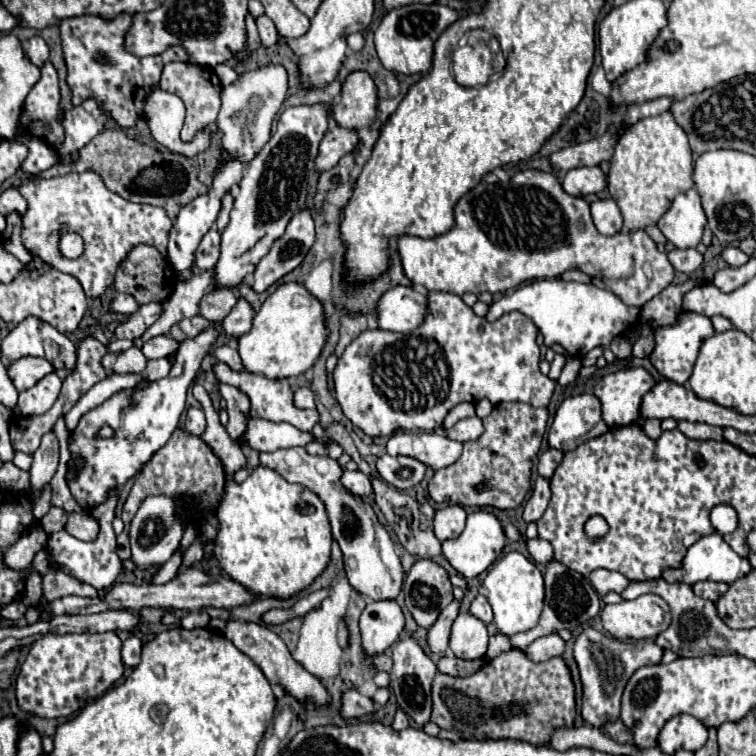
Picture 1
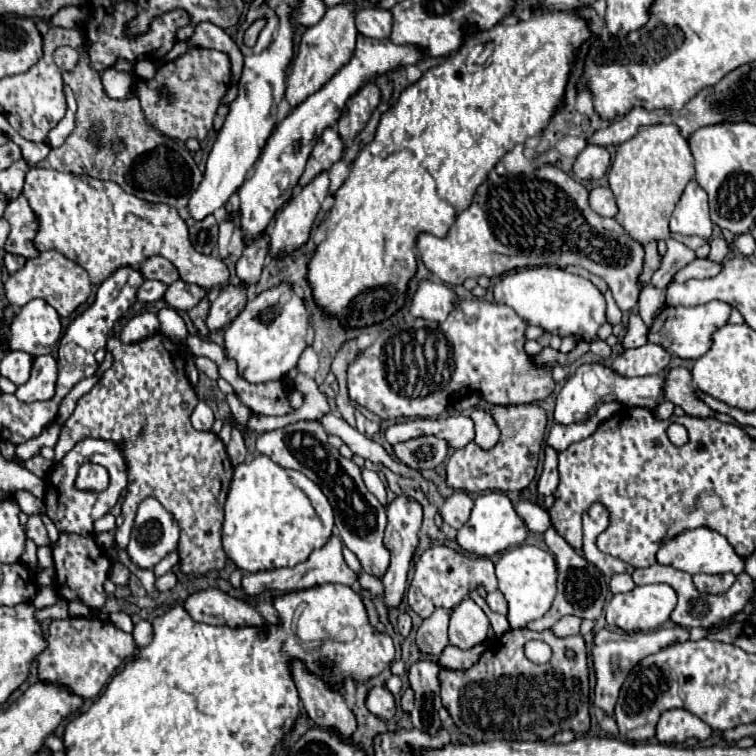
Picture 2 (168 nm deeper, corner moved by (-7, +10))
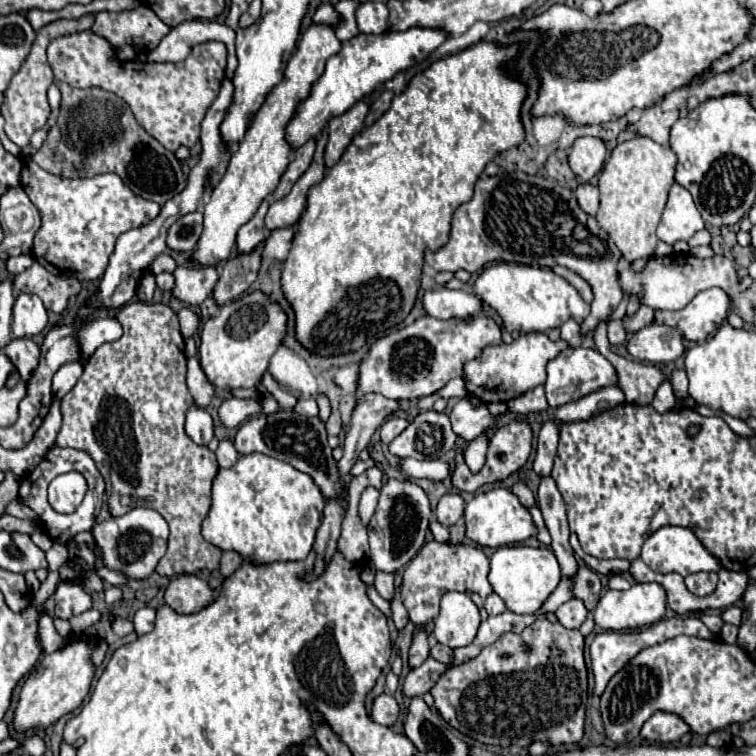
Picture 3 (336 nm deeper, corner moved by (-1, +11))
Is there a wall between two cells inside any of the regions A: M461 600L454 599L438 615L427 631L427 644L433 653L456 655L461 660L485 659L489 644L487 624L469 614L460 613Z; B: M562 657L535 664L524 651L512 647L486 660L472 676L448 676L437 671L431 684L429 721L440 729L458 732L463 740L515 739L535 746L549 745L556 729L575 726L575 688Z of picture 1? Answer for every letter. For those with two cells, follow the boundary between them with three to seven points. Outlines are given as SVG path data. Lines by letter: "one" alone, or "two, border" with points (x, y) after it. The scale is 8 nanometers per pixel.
A: two, border (459, 612), (450, 628), (448, 639), (449, 651)
B: one

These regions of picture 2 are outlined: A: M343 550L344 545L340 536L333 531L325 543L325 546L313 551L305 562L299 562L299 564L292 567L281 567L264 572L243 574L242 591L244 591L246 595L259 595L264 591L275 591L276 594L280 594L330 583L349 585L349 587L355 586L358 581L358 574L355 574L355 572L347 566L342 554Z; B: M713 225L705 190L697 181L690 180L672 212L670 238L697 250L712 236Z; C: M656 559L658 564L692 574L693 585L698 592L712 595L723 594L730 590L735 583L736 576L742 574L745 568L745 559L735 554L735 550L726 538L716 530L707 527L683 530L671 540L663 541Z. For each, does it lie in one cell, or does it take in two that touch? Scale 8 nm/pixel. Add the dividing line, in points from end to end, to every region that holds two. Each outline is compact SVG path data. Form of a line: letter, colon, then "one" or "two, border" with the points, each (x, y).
A: one
B: two, border (672, 233), (681, 233), (687, 236), (698, 235), (706, 240)
C: two, border (692, 575), (697, 572), (714, 574), (731, 572), (735, 576)

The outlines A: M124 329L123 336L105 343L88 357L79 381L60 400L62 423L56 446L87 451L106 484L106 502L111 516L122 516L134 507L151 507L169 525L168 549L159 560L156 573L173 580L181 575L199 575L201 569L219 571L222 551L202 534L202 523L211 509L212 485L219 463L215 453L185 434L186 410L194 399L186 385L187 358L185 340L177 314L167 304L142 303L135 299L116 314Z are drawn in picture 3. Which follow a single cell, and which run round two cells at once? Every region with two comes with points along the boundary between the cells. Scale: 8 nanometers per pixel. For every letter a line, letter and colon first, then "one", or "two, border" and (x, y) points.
A: one

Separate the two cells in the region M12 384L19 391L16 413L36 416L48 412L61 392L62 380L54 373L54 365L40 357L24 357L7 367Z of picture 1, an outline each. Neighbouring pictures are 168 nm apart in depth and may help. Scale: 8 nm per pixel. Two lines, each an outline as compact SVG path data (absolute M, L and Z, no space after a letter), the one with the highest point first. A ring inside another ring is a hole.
M24 357L7 367L8 376L18 391L32 388L37 381L54 373L54 365L40 357Z
M49 373L29 388L19 391L16 413L36 416L48 412L56 403L61 392L62 380L55 373Z

